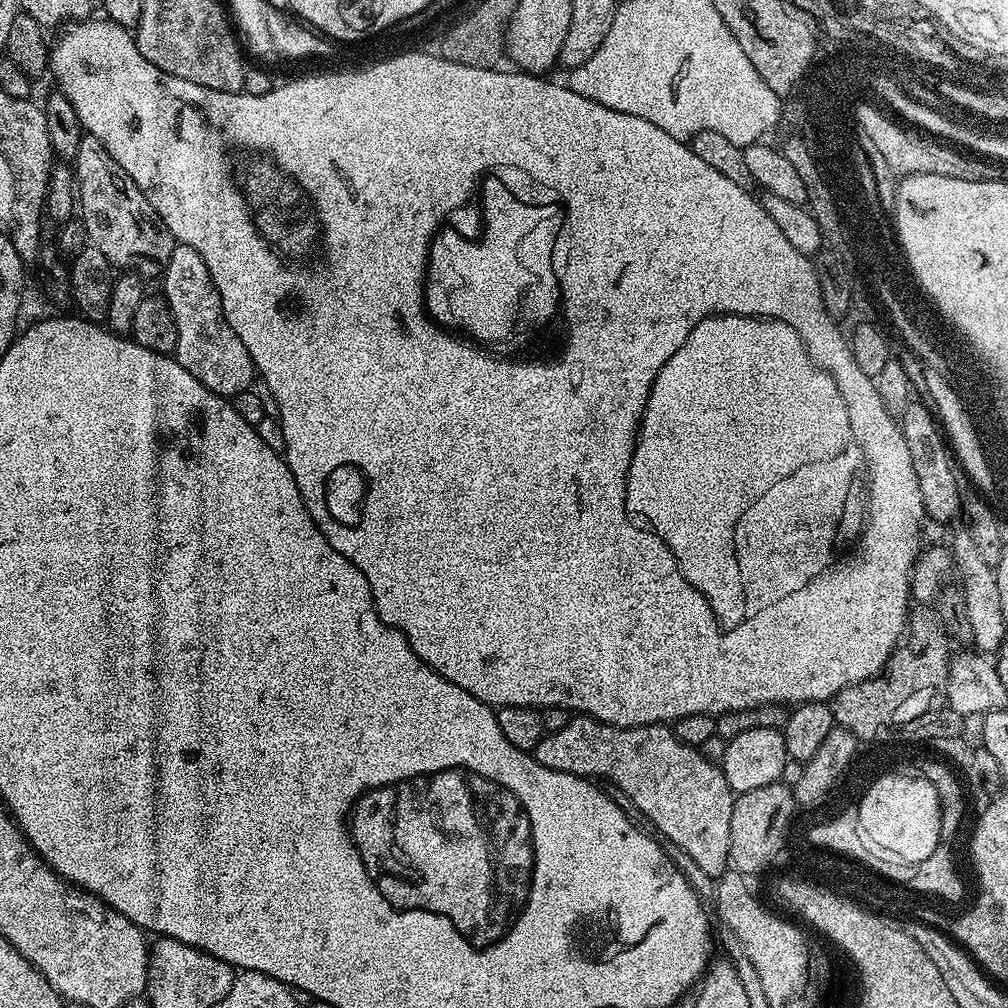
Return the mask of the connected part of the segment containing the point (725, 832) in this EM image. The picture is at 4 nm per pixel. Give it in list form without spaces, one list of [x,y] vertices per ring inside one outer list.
[[[576,714],[569,719],[562,730],[545,734],[534,750],[535,758],[550,770],[562,770],[566,774],[597,778],[608,781],[626,791],[638,806],[647,823],[652,823],[659,835],[667,842],[674,843],[690,854],[706,874],[713,878],[724,875],[729,867],[728,847],[730,846],[730,818],[734,793],[726,782],[724,769],[720,764],[711,764],[700,753],[676,737],[668,724],[647,724],[637,728],[619,728],[604,724],[587,714]]]

